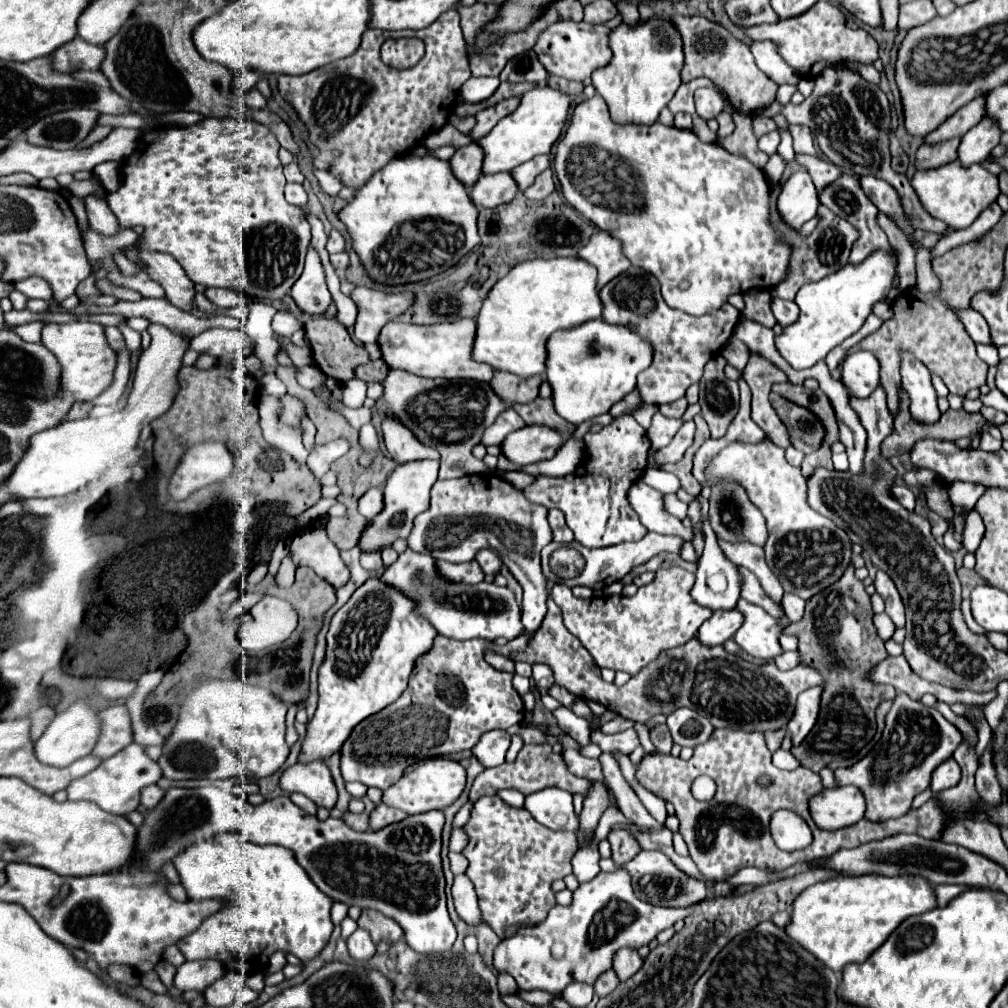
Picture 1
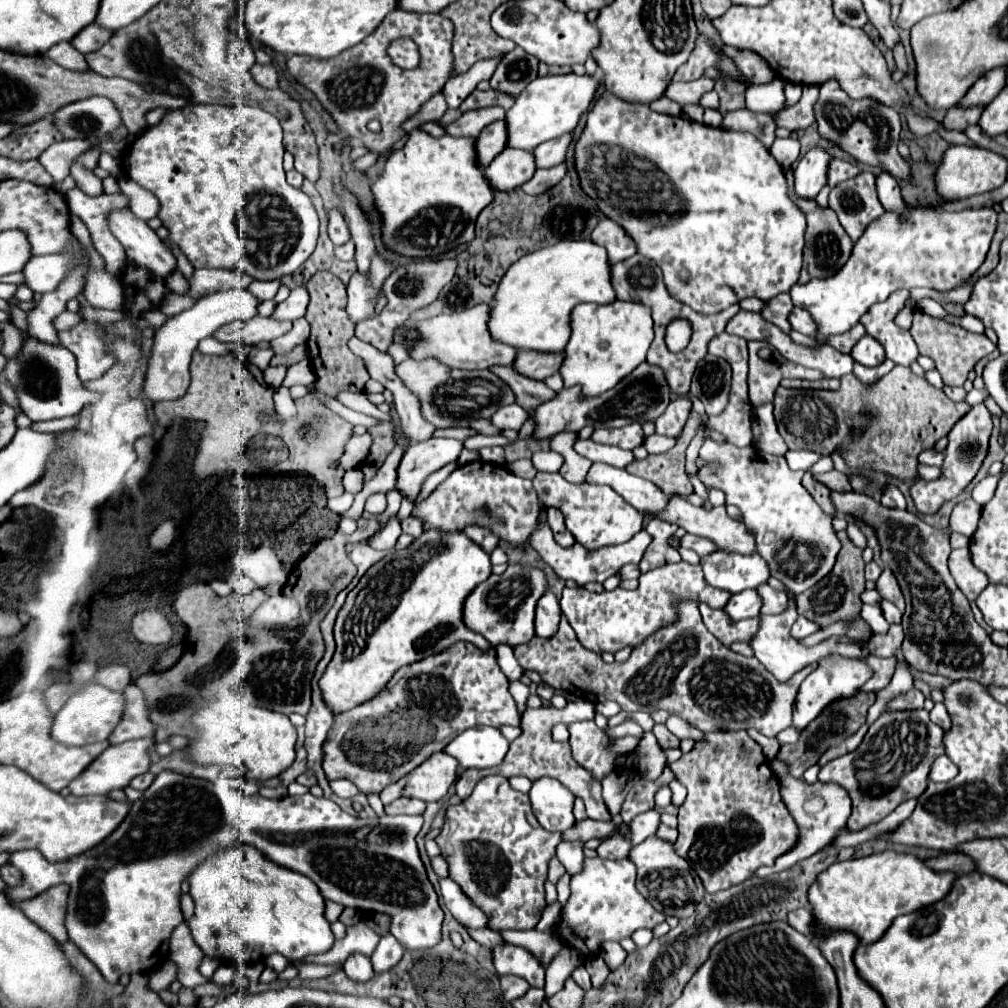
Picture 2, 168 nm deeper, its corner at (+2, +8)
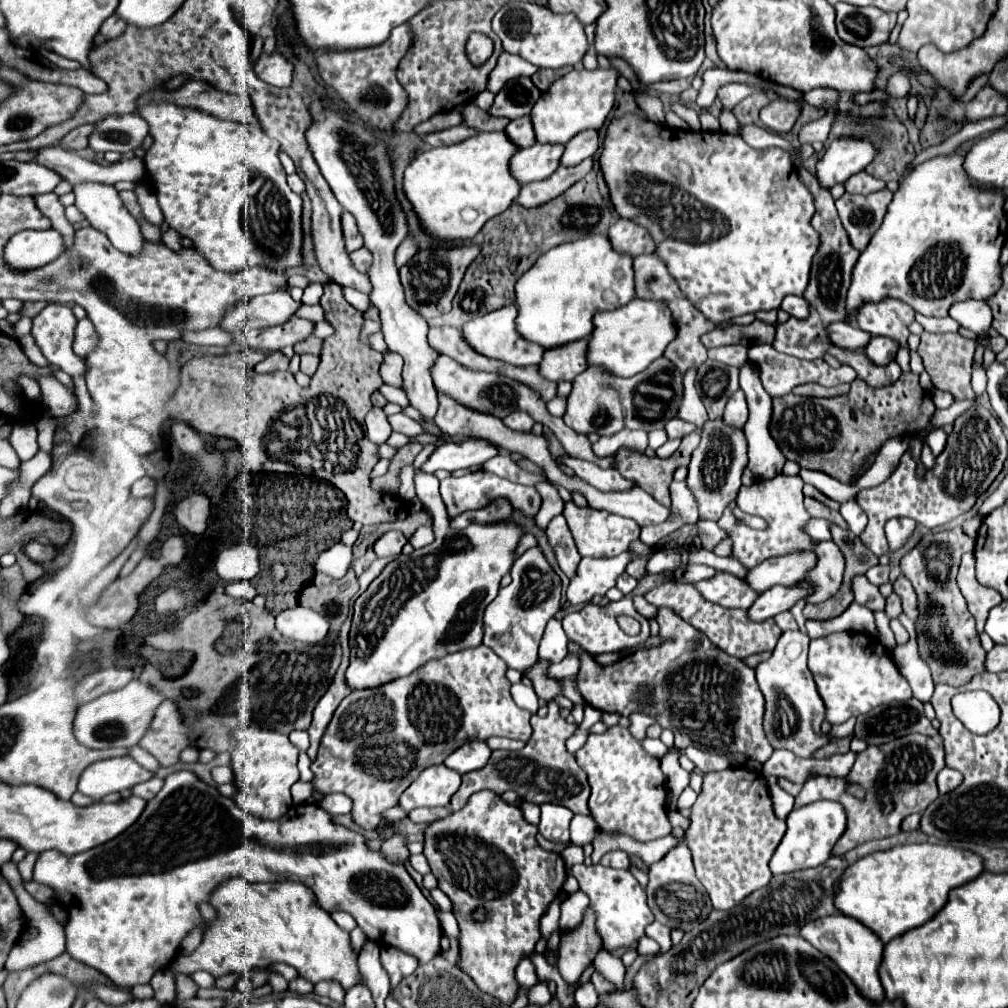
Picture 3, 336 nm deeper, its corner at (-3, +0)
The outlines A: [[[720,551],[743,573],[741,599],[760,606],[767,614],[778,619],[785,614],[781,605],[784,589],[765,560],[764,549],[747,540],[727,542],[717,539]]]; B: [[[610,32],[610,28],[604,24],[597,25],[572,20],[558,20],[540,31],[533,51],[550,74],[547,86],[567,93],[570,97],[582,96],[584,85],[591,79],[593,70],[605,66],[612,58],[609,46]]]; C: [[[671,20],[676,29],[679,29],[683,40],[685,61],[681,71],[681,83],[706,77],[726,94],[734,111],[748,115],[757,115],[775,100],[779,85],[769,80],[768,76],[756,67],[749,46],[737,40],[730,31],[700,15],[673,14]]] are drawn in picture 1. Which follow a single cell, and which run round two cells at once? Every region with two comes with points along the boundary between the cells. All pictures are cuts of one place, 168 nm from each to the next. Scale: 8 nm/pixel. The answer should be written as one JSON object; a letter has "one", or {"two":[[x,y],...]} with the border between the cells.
{"A":{"two":[[739,567],[746,568],[759,582],[763,591],[780,603]]},"B":{"two":[[550,75],[561,76],[584,83]]},"C":"one"}

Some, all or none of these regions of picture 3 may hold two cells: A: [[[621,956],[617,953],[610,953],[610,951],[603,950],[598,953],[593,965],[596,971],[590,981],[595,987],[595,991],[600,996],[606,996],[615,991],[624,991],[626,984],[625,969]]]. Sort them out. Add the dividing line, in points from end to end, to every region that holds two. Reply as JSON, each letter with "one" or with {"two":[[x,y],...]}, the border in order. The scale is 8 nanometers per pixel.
{"A":{"two":[[596,971],[607,979],[616,990]]}}

